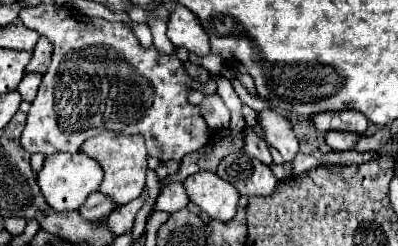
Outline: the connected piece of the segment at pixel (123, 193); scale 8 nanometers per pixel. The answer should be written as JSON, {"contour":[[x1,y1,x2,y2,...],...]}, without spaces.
{"contour":[[103,131,101,135,95,135,87,139,81,147,83,153,93,157,105,171,103,183,99,187,101,193,109,195,117,205,125,205,131,199,139,197,145,187,145,171,147,171,147,149,145,139,141,135,117,135,115,131]]}

